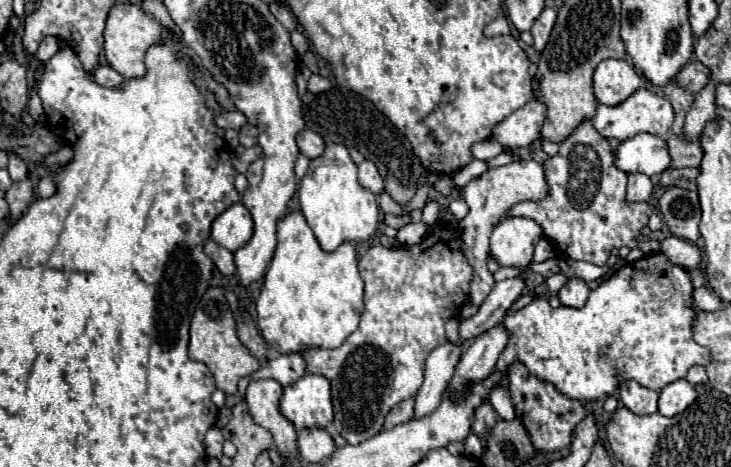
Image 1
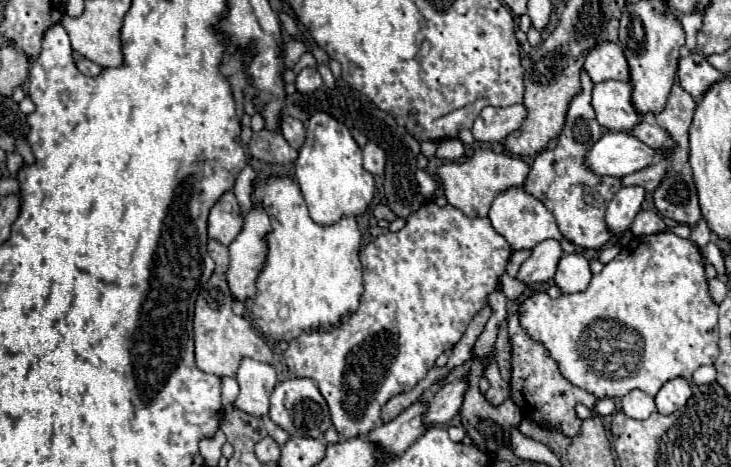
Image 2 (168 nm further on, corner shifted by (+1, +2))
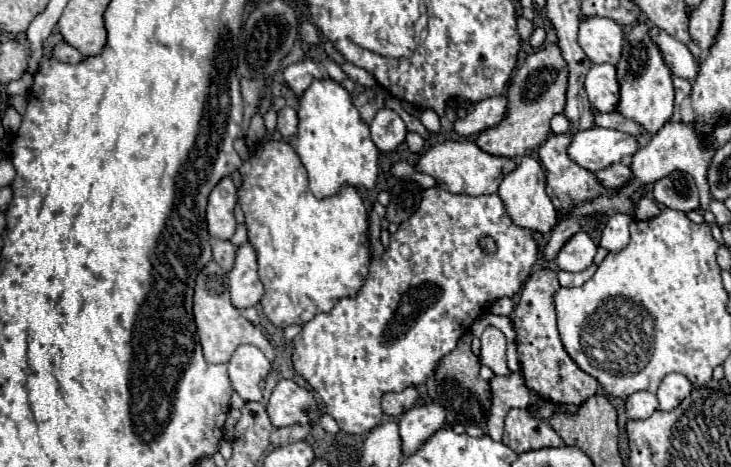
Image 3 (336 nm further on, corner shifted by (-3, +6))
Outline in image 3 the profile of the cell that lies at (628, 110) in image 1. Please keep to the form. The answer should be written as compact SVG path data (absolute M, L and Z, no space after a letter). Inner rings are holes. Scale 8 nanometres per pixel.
M594 64L584 80L590 104L600 112L612 112L618 104L618 80L614 80L612 64Z

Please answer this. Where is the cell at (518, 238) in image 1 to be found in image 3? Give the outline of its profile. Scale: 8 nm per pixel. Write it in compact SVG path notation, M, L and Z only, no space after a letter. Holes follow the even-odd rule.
M522 156L518 160L518 166L508 176L504 176L498 194L500 194L502 202L506 204L508 214L514 220L516 226L530 228L530 230L536 230L536 232L548 232L548 230L554 228L556 208L550 202L550 198L548 198L548 194L544 190L544 184L546 184L544 168L534 156Z

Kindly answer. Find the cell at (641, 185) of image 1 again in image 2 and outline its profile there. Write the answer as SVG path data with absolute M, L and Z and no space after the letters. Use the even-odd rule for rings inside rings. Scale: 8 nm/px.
M624 186L614 194L606 210L606 222L610 224L612 232L618 232L618 236L622 236L632 226L644 202L644 194L646 192L642 186Z

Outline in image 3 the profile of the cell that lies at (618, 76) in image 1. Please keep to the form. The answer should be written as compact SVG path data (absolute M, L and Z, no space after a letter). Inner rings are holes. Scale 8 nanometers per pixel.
M578 16L578 44L594 64L618 64L622 52L622 28L602 16Z

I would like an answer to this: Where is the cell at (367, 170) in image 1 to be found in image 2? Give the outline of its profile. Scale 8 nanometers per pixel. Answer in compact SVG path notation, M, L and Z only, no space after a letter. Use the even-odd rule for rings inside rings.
M368 142L362 152L364 152L364 168L374 176L382 174L384 172L384 152L372 142Z

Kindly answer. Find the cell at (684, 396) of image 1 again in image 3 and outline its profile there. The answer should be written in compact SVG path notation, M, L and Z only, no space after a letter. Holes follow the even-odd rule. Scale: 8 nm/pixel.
M670 374L662 380L656 396L660 400L660 410L674 410L686 396L690 396L692 384L682 374Z

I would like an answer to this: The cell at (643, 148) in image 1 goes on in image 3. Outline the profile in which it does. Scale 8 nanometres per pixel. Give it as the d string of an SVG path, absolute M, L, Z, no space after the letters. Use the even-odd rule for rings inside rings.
M588 128L588 130L580 130L572 136L566 152L568 152L568 158L572 162L576 162L578 166L590 170L590 172L596 172L598 168L606 168L606 164L616 164L620 162L620 158L624 156L632 156L638 148L638 140L636 136L632 134L626 134L626 132L618 132L618 130L608 130L608 128Z

